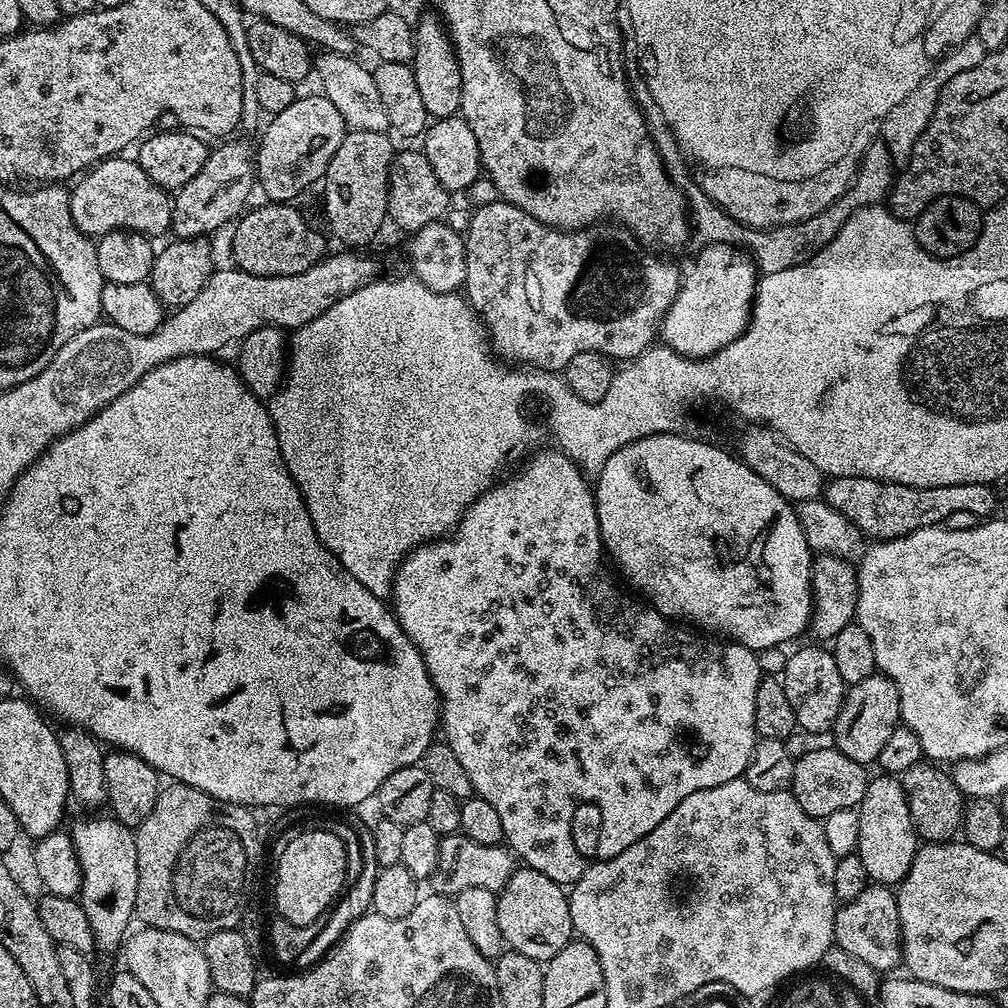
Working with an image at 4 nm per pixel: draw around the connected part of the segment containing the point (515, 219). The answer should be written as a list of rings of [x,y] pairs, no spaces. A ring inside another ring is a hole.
[[[493,198],[489,204],[484,204],[468,220],[468,229],[463,229],[464,249],[466,250],[466,278],[462,289],[472,311],[479,317],[479,321],[484,325],[484,330],[488,334],[493,353],[501,361],[511,362],[516,366],[531,366],[540,369],[541,372],[563,373],[564,367],[570,362],[570,358],[575,358],[577,354],[587,352],[597,352],[607,356],[613,362],[632,362],[640,357],[649,348],[653,347],[660,331],[660,323],[664,320],[666,310],[674,302],[674,298],[680,289],[682,279],[681,269],[676,269],[668,260],[663,260],[663,255],[649,250],[641,244],[627,228],[615,222],[601,222],[599,224],[589,224],[587,228],[577,228],[575,230],[561,230],[552,228],[549,224],[538,222],[526,210],[514,206],[510,202]]]

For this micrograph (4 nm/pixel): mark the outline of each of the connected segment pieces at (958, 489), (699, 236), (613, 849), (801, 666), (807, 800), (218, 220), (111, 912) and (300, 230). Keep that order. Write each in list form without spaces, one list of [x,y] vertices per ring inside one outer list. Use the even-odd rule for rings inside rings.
[[[834,476],[822,496],[865,537],[872,536],[868,538],[877,541],[893,540],[919,528],[935,528],[947,522],[950,514],[961,510],[977,518],[991,517],[998,508],[998,496],[992,491],[994,488],[990,484],[915,488],[861,476]]]
[[[633,79],[630,87],[636,103],[640,105],[640,110],[644,113],[644,119],[648,121],[652,141],[662,158],[665,170],[668,171],[668,177],[684,195],[690,213],[691,239],[697,240],[697,245],[700,246],[732,244],[735,248],[743,248],[756,261],[757,269],[763,274],[778,274],[778,270],[790,270],[790,266],[798,266],[802,262],[814,258],[814,254],[818,254],[818,250],[825,248],[834,238],[834,234],[838,234],[838,230],[842,230],[846,218],[850,218],[852,212],[857,208],[870,208],[879,205],[892,190],[892,181],[898,172],[897,165],[888,148],[873,146],[864,151],[864,158],[860,162],[860,167],[852,183],[848,185],[848,189],[833,202],[829,212],[824,212],[823,216],[810,218],[807,223],[798,221],[793,224],[783,224],[771,230],[747,228],[726,209],[715,204],[710,198],[710,194],[706,194],[706,190],[702,190],[700,181],[694,175],[689,161],[683,155],[678,154],[677,137],[672,135],[672,130],[668,127],[666,118],[662,114],[662,106],[658,106],[658,102],[654,102],[654,94],[650,94],[647,80]]]
[[[551,451],[540,452],[533,460],[525,459],[519,465],[520,472],[513,476],[505,475],[487,488],[466,509],[451,534],[412,549],[392,577],[390,607],[410,642],[414,642],[422,654],[432,686],[440,695],[443,743],[448,744],[458,762],[462,762],[462,770],[466,770],[470,778],[473,793],[494,806],[502,822],[507,847],[527,867],[538,870],[538,874],[546,874],[546,878],[555,884],[571,886],[590,863],[576,837],[576,816],[592,816],[588,820],[592,827],[588,832],[588,848],[597,852],[595,855],[599,859],[609,860],[634,846],[638,838],[646,838],[646,834],[650,834],[650,830],[654,830],[654,826],[658,826],[658,822],[662,822],[662,818],[666,818],[666,814],[670,814],[682,798],[690,798],[690,794],[698,790],[710,790],[714,786],[722,786],[722,782],[739,780],[745,775],[758,741],[756,695],[762,671],[760,660],[756,657],[759,655],[753,649],[735,642],[715,644],[699,631],[670,622],[669,617],[641,602],[635,595],[627,596],[616,585],[615,578],[604,565],[606,549],[598,526],[593,485],[568,453]]]
[[[824,646],[816,647],[820,648],[800,648],[797,652],[789,654],[788,661],[784,664],[782,683],[786,690],[786,698],[790,698],[790,706],[794,706],[797,725],[805,732],[824,734],[831,729],[838,718],[838,710],[844,701],[846,685],[842,674],[838,674],[838,666],[834,663],[831,651]]]
[[[825,746],[810,750],[810,754],[795,757],[790,791],[798,806],[806,810],[806,814],[825,818],[824,816],[832,816],[835,812],[844,812],[847,808],[859,809],[869,779],[870,772],[865,765],[854,762],[854,758],[846,758],[846,754],[842,754],[834,746]]]
[[[236,139],[221,143],[224,144],[221,148],[213,147],[208,153],[206,166],[202,166],[202,170],[175,193],[170,229],[173,237],[181,240],[211,237],[211,232],[218,231],[223,224],[231,225],[245,211],[244,203],[257,183],[256,161],[253,145]]]
[[[104,814],[85,815],[85,820],[70,828],[82,873],[78,899],[90,918],[97,953],[117,951],[123,945],[130,932],[128,923],[136,916],[138,898],[138,850],[133,829],[111,815],[100,815]]]
[[[264,202],[261,208],[256,208],[253,212],[245,211],[234,224],[236,233],[232,236],[231,263],[246,274],[285,276],[286,274],[302,274],[302,270],[310,270],[312,264],[317,264],[318,261],[324,259],[329,251],[328,244],[324,241],[325,233],[315,232],[308,225],[307,218],[295,208],[296,206],[292,202]]]

